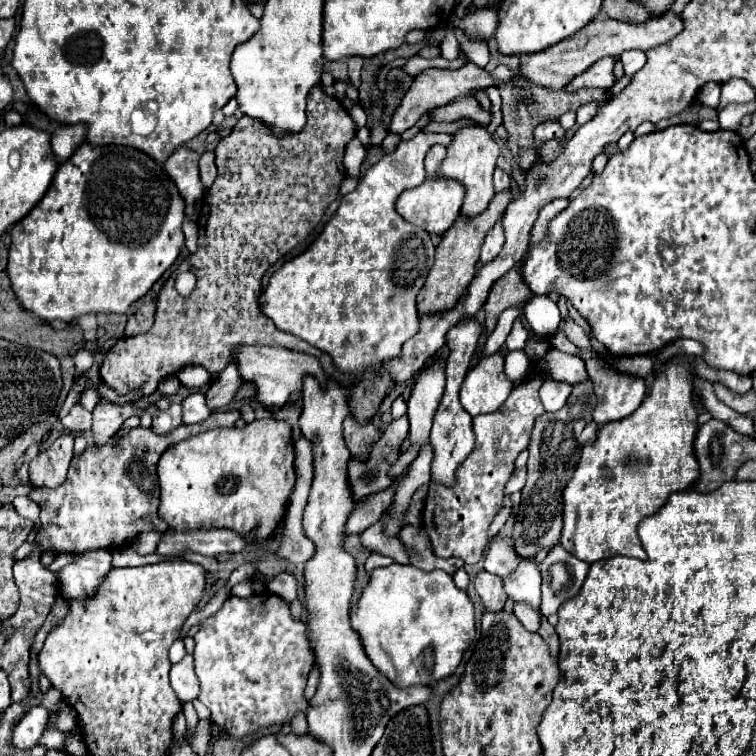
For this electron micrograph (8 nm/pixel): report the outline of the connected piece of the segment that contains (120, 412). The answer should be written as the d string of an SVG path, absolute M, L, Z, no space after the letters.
M100 399L100 403L92 411L92 435L94 435L96 445L104 445L104 441L108 441L122 427L122 423L128 417L132 417L132 415L140 417L144 411L154 415L158 409L156 409L156 405L148 405L148 407L138 409L132 403L116 405L116 403L110 403L106 399Z

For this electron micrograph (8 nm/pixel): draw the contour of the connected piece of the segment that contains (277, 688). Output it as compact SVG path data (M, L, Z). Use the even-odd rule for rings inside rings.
M264 591L248 599L226 599L220 611L200 623L194 641L194 667L202 685L198 699L212 711L212 721L232 737L244 737L272 725L286 725L294 713L308 709L304 687L312 669L312 649L308 649L308 639L304 639L304 623L292 619L288 605L280 597Z

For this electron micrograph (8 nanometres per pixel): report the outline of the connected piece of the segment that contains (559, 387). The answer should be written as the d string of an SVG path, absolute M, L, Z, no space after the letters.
M544 381L540 387L540 401L546 411L558 411L558 409L562 409L570 391L572 391L572 385L568 385L568 383Z

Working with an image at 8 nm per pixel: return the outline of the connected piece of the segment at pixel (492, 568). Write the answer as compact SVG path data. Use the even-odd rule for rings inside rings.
M494 537L488 551L486 551L486 557L484 557L484 569L498 575L498 577L506 577L510 575L518 565L520 561L526 559L526 561L534 561L534 557L522 557L514 551L514 547L510 545L508 539L504 537Z

